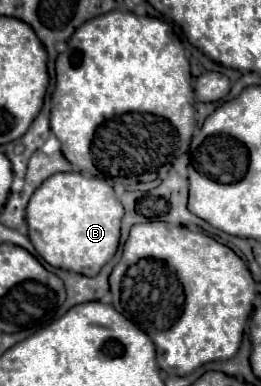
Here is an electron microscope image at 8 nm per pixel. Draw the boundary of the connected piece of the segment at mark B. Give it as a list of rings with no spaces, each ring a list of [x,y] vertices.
[[[56,173],[36,189],[28,201],[28,237],[38,255],[52,267],[94,277],[106,265],[120,241],[124,207],[104,179],[88,179],[80,173]]]

